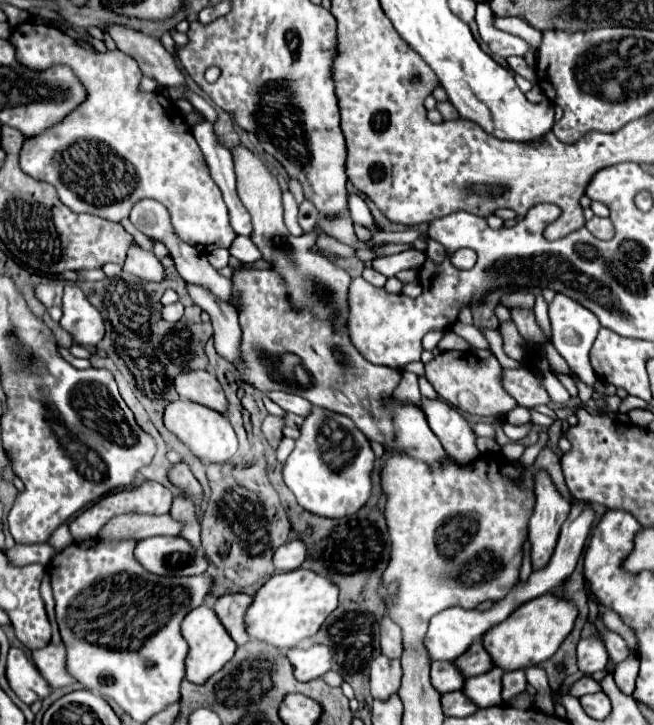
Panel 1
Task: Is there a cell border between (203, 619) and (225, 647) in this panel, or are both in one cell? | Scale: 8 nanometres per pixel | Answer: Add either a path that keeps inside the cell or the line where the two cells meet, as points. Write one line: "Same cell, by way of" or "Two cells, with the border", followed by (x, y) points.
Same cell, by way of (208, 635)

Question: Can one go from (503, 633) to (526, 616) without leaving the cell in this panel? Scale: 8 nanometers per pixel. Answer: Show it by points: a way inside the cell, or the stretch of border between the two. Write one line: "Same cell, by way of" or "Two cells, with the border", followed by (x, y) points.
Same cell, by way of (515, 627)

